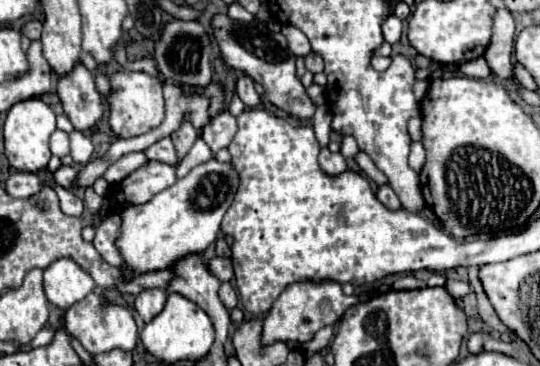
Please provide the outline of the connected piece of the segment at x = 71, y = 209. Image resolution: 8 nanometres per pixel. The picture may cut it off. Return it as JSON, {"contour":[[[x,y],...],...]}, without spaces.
{"contour":[[[47,169],[45,172],[52,179],[55,185],[55,191],[57,191],[57,195],[59,195],[59,199],[61,199],[61,211],[63,211],[65,215],[81,215],[81,213],[83,213],[83,201],[81,201],[73,191],[67,191],[67,189],[59,187],[55,182],[52,172]]]}

